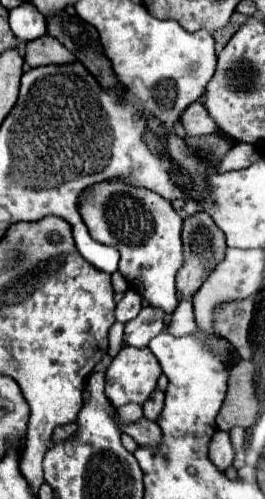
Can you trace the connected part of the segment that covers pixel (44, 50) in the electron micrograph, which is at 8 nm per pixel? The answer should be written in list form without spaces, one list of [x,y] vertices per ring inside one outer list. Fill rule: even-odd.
[[[51,35],[25,43],[25,63],[29,67],[41,67],[51,63],[73,63],[75,57]]]

